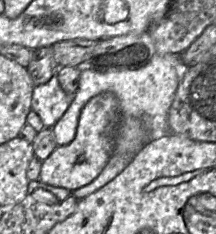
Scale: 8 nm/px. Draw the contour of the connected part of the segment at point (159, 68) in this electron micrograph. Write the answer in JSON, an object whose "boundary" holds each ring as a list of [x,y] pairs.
{"boundary":[[[172,53],[155,54],[145,67],[137,70],[100,73],[81,68],[79,87],[74,99],[52,128],[57,145],[64,146],[73,141],[83,107],[91,98],[102,92],[111,92],[118,98],[121,116],[136,117],[144,122],[147,127],[148,141],[170,134],[168,115],[181,79],[182,69],[184,65],[181,54]]]}

